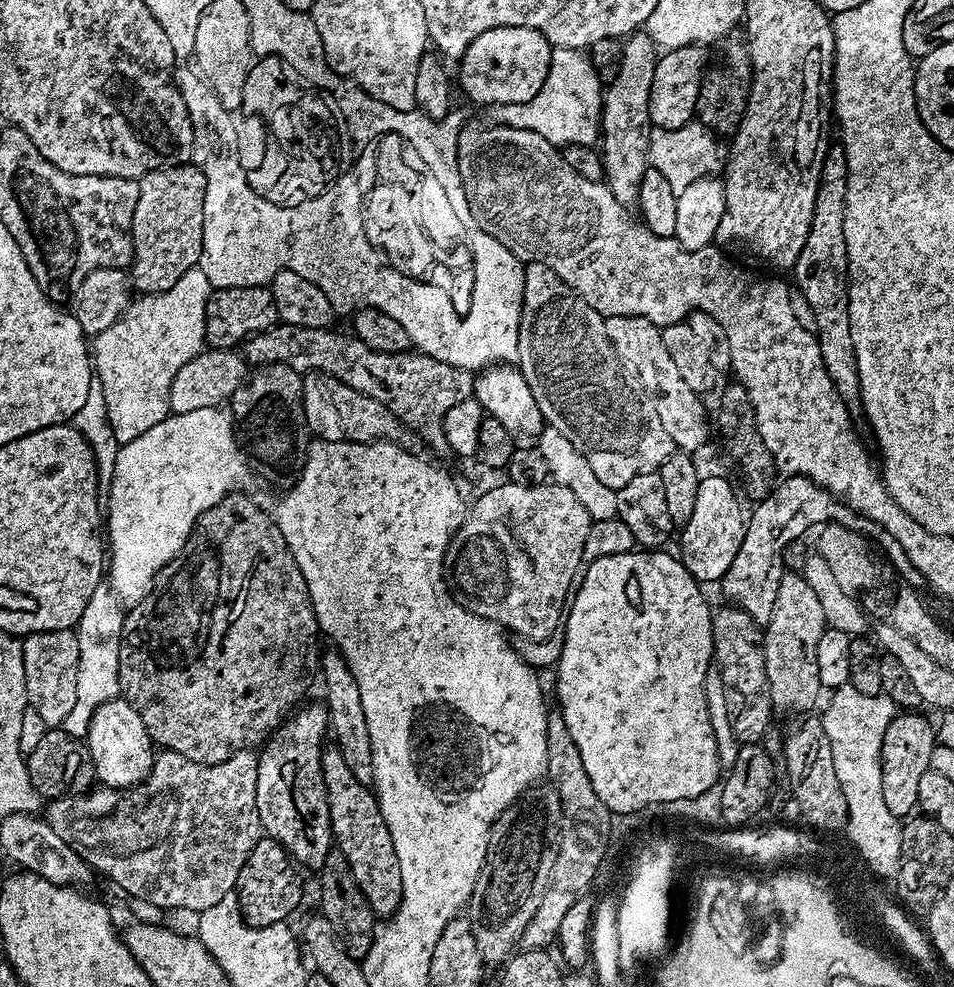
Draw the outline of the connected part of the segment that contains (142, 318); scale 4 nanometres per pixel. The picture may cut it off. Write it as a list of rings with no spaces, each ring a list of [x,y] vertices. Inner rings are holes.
[[[200,267],[191,268],[182,274],[182,278],[178,278],[178,282],[174,282],[174,286],[170,286],[170,290],[136,298],[140,300],[133,299],[121,319],[115,320],[106,330],[95,333],[90,344],[94,374],[102,382],[110,427],[120,445],[134,442],[134,438],[142,438],[150,426],[158,426],[158,422],[169,416],[168,399],[172,393],[172,383],[186,362],[205,351],[206,302],[213,291],[212,283]]]

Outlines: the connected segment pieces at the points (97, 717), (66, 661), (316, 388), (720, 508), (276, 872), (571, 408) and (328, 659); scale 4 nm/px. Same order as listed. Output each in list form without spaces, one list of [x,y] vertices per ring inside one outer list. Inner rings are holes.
[[[117,698],[101,702],[88,727],[86,743],[88,755],[96,766],[97,779],[105,782],[109,788],[135,788],[152,771],[154,741],[148,734],[148,727],[142,722],[140,711],[129,700]]]
[[[72,630],[39,632],[33,636],[23,637],[22,647],[27,707],[38,710],[42,722],[49,726],[63,725],[70,710],[74,710],[74,702],[78,698],[80,642],[77,633]]]
[[[310,372],[303,377],[303,382],[308,431],[315,435],[317,432],[320,440],[346,440],[354,444],[395,442],[401,446],[411,445],[411,440],[414,440],[412,429],[405,428],[385,404],[366,394],[358,394],[358,390],[338,382],[338,378],[324,372]]]
[[[701,475],[694,512],[679,533],[679,559],[684,561],[686,570],[698,582],[715,581],[723,576],[734,551],[733,545],[728,545],[728,536],[740,538],[744,533],[746,512],[740,509],[740,504],[736,501],[737,489],[733,485],[732,488],[720,476]]]
[[[260,839],[242,866],[234,895],[240,903],[240,915],[250,928],[265,928],[287,921],[288,915],[300,904],[300,876],[297,865],[279,840]]]
[[[531,262],[524,264],[524,301],[518,330],[518,367],[530,386],[530,394],[534,394],[534,402],[538,402],[538,410],[544,415],[545,425],[558,430],[558,434],[562,434],[562,438],[566,438],[566,442],[570,442],[570,446],[574,446],[574,450],[578,450],[586,458],[586,462],[590,462],[590,470],[594,470],[595,476],[605,486],[617,489],[626,486],[626,482],[630,482],[630,478],[634,478],[638,474],[660,469],[663,463],[670,458],[670,454],[677,451],[677,447],[670,438],[670,434],[666,434],[666,430],[662,430],[662,418],[658,418],[658,410],[654,410],[651,396],[640,387],[628,369],[620,363],[610,340],[598,336],[598,328],[603,324],[598,324],[600,315],[594,314],[593,308],[586,314],[588,316],[586,326],[578,324],[578,320],[576,320],[576,328],[572,330],[570,340],[566,344],[566,348],[570,348],[568,354],[564,354],[564,350],[552,346],[550,338],[560,338],[560,332],[552,332],[552,328],[550,328],[552,320],[558,322],[558,312],[552,314],[550,300],[558,298],[558,294],[562,290],[571,289],[570,286],[566,286],[566,282],[562,282],[562,278],[558,278],[558,274],[554,274],[554,270],[550,270],[550,266]],[[548,372],[558,372],[556,376],[562,374],[562,380],[564,380],[562,390],[560,390],[560,378],[558,378],[558,388],[554,388],[552,394],[548,392],[546,380],[542,380],[542,376],[548,376]]]
[[[331,650],[319,657],[318,672],[324,675],[324,696],[328,710],[328,722],[331,735],[336,735],[335,747],[346,758],[346,766],[354,770],[354,778],[358,782],[371,785],[374,780],[374,766],[372,765],[372,747],[370,746],[370,730],[366,710],[362,710],[362,694],[352,673],[352,665],[340,650]],[[328,699],[328,700],[327,700]]]

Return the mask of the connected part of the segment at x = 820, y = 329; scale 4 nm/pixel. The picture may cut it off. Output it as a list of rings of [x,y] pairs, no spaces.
[[[839,147],[832,148],[820,168],[820,183],[816,186],[816,201],[814,214],[810,222],[810,234],[806,234],[806,242],[802,245],[802,254],[798,254],[794,275],[796,275],[795,291],[810,302],[810,310],[814,310],[814,333],[816,342],[820,346],[822,362],[826,374],[837,395],[844,402],[859,401],[860,379],[856,370],[856,355],[854,354],[854,340],[850,338],[850,314],[848,313],[848,255],[846,254],[846,234],[844,233],[844,211],[846,210],[846,190],[848,189],[848,167],[844,161],[844,153]]]

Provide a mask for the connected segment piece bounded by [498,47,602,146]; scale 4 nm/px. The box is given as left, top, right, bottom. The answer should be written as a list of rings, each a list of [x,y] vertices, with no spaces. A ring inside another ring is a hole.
[[[553,47],[552,65],[548,68],[548,77],[542,90],[538,90],[538,94],[528,104],[499,105],[498,120],[501,124],[515,128],[534,130],[557,146],[595,145],[600,136],[601,107],[602,96],[598,91],[592,61],[583,51]]]

